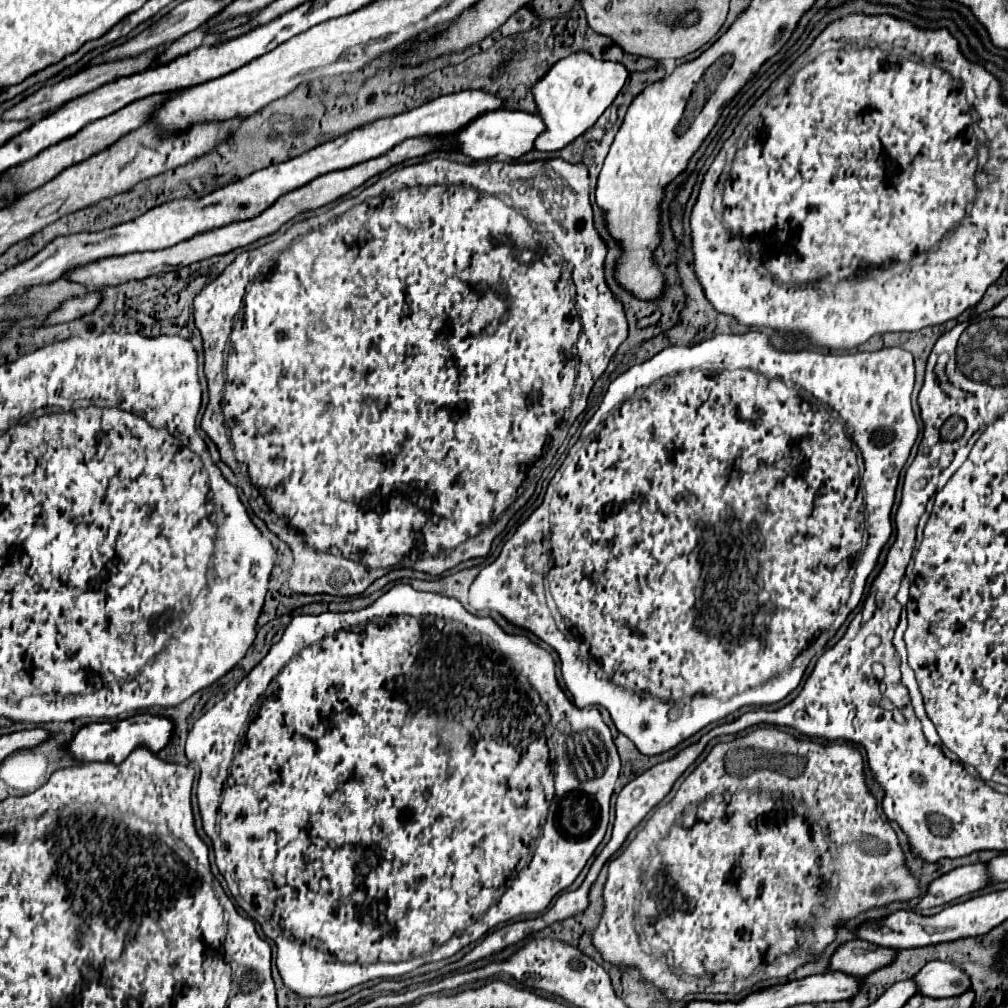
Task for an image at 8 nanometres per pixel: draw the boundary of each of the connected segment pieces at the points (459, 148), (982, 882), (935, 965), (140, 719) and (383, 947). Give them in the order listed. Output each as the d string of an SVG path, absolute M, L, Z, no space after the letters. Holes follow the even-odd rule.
M499 110L499 112L483 112L479 120L471 120L463 132L457 132L455 136L431 136L433 140L441 140L445 146L449 146L449 152L465 154L473 160L487 160L497 156L509 156L519 158L521 154L533 150L535 138L543 132L543 122L539 116L529 112L511 112L511 110Z
M971 864L971 866L953 868L951 872L947 872L943 876L935 878L933 882L929 882L927 892L919 898L917 910L947 904L955 898L961 898L969 892L975 892L975 890L983 888L983 886L987 886L985 864Z
M929 962L925 964L915 978L919 994L927 994L933 998L945 998L945 996L955 996L971 988L969 976L961 972L959 968L945 964L945 962Z
M135 714L127 720L121 722L101 722L101 724L87 724L81 730L75 732L75 736L71 738L69 744L65 744L65 752L71 754L77 760L83 762L113 762L113 764L121 764L135 748L139 746L147 746L151 752L159 752L171 738L171 730L173 724L171 720L163 718L163 716L151 716L151 714Z
M395 584L377 602L363 610L295 616L283 638L271 646L267 656L229 696L205 712L191 728L185 752L201 770L197 800L203 830L213 842L215 862L237 904L259 922L265 936L275 942L279 974L285 986L299 996L331 996L375 978L403 976L427 962L451 958L461 948L483 938L497 924L517 916L543 912L553 896L575 882L595 848L601 844L609 822L609 800L621 770L611 732L597 708L577 708L565 696L557 684L555 664L549 652L533 644L527 636L509 636L493 622L491 616L481 618L467 612L455 598L421 592L411 584ZM435 638L437 646L429 648L429 640ZM551 726L555 728L555 796L549 806L543 780L551 778L551 758L547 754Z

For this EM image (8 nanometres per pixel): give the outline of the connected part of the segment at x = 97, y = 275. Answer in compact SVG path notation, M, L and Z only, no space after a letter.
M419 136L419 138L409 138L405 140L403 144L395 146L391 152L379 156L379 158L373 158L373 160L367 160L367 162L361 162L361 164L355 164L351 168L345 168L345 170L335 170L335 172L329 172L329 174L323 174L315 180L311 180L309 184L281 196L279 200L275 200L267 210L263 210L259 216L255 218L249 218L249 220L241 220L241 222L231 222L227 226L221 226L221 228L215 228L215 230L207 230L207 232L201 232L189 240L183 240L175 246L169 246L169 248L163 248L163 250L155 250L155 252L135 252L135 254L125 254L125 256L113 256L113 258L107 258L107 260L99 260L99 262L93 262L93 264L87 264L83 268L75 268L67 274L69 280L73 282L79 282L83 284L85 288L101 288L101 286L117 286L117 284L123 284L127 280L141 280L141 278L147 278L147 276L153 276L153 274L159 274L159 272L171 272L171 270L177 270L177 268L183 268L187 264L193 264L193 262L199 262L199 260L205 260L205 258L211 258L215 254L227 254L235 248L243 248L263 236L269 236L273 232L277 232L285 222L289 222L291 218L295 218L297 214L305 212L305 210L315 210L319 206L325 206L345 194L349 194L351 190L355 190L357 186L365 184L369 178L385 172L387 168L395 166L395 164L401 164L409 158L417 158L417 156L425 156L429 152L433 152L435 148L439 148L441 144L439 142L433 142L431 138L427 136Z

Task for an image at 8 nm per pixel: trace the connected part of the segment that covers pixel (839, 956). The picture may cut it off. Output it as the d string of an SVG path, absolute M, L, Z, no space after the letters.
M851 940L841 944L831 960L827 970L829 972L847 972L849 976L865 976L877 968L887 966L895 958L893 948L881 948L875 944L867 944L861 940Z

